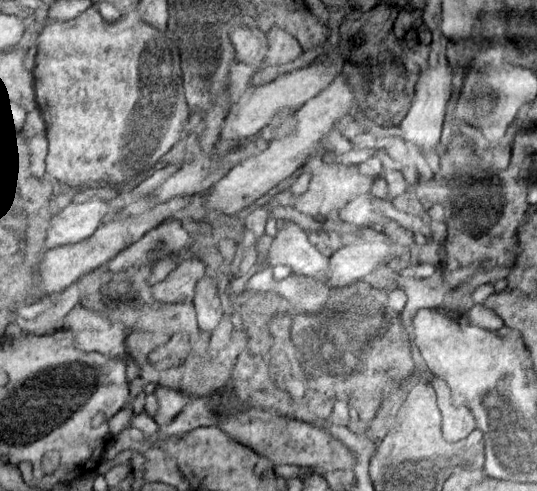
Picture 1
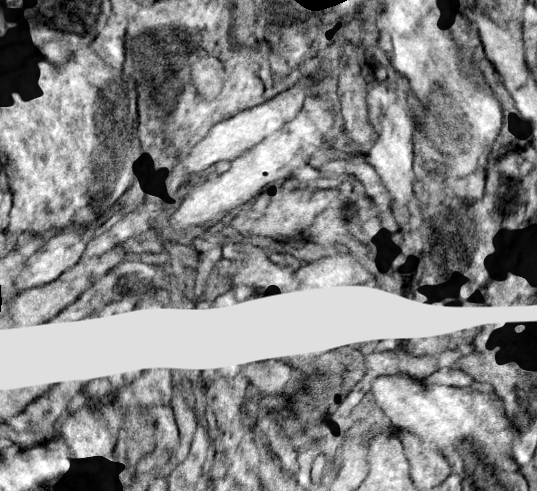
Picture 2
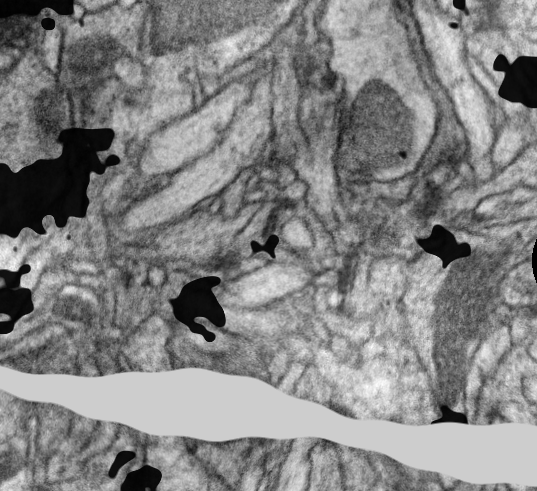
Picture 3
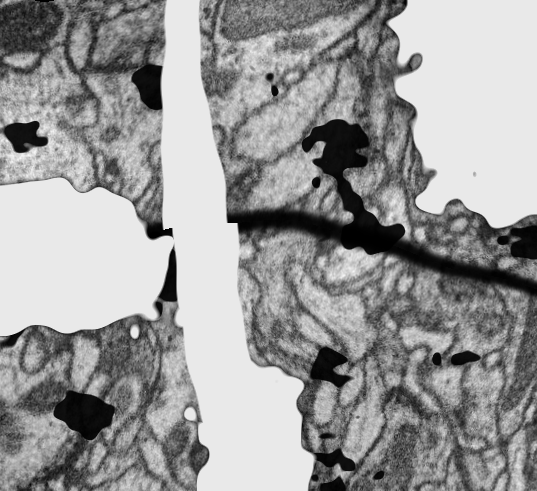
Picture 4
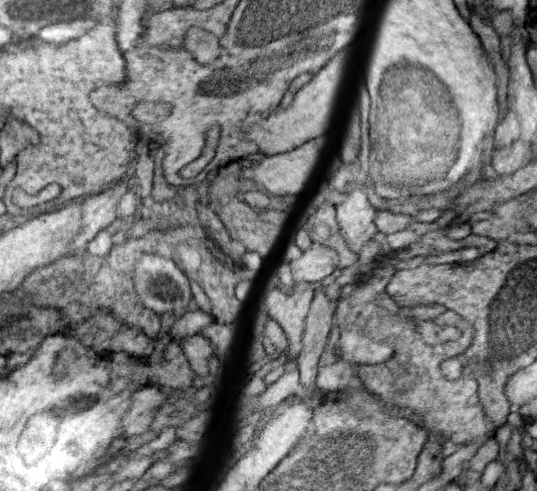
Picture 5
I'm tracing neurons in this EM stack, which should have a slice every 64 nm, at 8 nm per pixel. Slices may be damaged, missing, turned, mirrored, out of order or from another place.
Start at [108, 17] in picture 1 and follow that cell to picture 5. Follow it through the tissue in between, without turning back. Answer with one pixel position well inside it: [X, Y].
[61, 31]

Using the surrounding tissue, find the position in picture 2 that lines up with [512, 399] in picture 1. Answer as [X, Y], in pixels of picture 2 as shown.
[488, 443]

